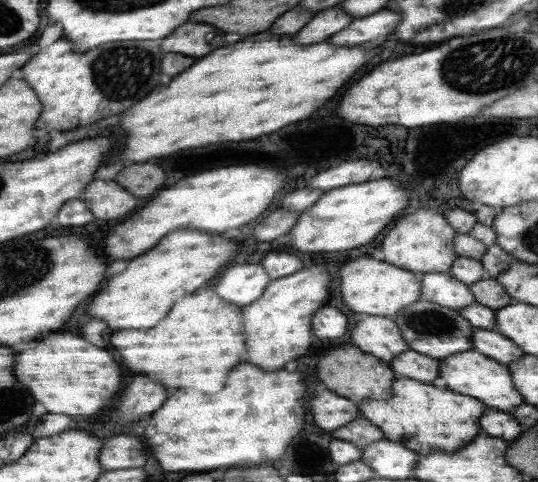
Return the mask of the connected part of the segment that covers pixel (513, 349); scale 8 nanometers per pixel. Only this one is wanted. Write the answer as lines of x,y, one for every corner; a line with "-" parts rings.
474,328
472,347
484,355
492,355
492,359
500,359
500,363
510,363
522,355
522,349
518,345
494,329

